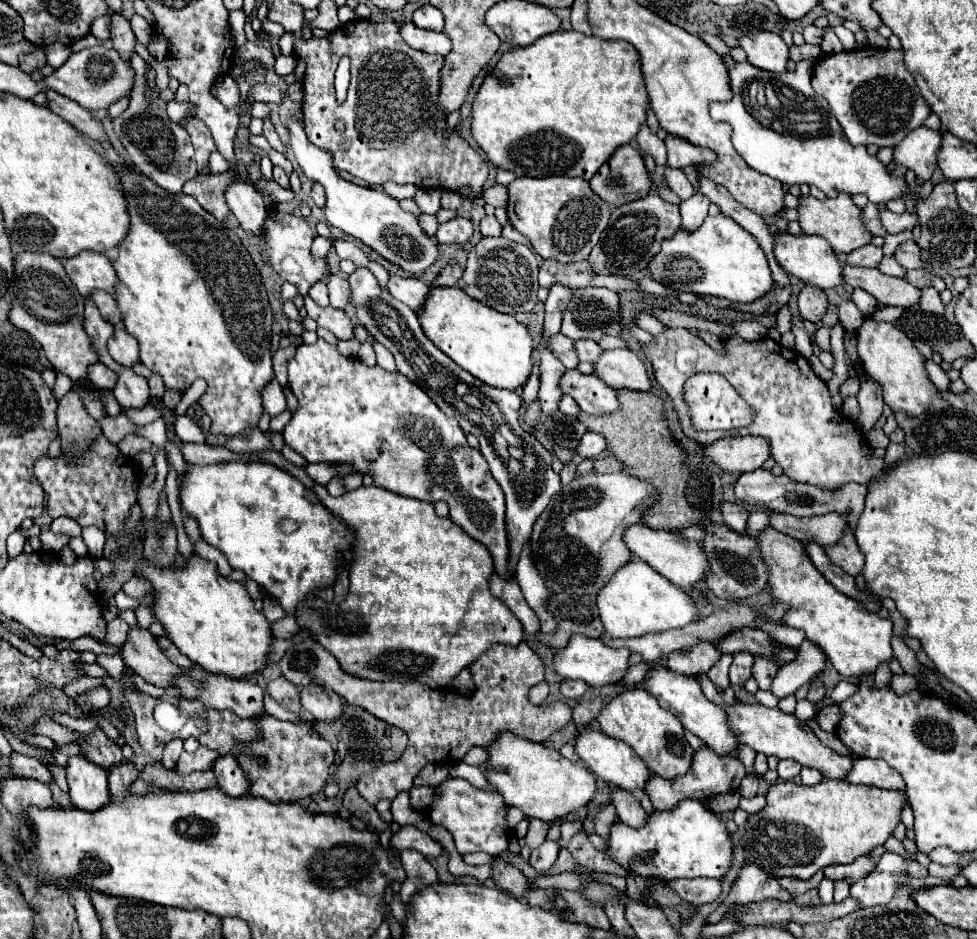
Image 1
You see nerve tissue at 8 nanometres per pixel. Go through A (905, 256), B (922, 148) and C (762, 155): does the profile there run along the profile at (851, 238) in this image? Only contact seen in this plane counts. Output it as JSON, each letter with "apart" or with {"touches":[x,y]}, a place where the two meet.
{"A":"apart","B":"apart","C":{"touches":[839,194]}}

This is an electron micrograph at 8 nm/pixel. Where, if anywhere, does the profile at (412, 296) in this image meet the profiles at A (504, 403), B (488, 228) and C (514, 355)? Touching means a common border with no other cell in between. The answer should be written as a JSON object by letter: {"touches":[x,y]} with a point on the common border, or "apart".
{"A":{"touches":[402,302]},"B":"apart","C":{"touches":[425,301]}}

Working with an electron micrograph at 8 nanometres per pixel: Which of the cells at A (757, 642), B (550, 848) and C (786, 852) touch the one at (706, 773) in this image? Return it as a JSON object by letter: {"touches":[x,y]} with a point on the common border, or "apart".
{"A":"apart","B":"apart","C":"apart"}

